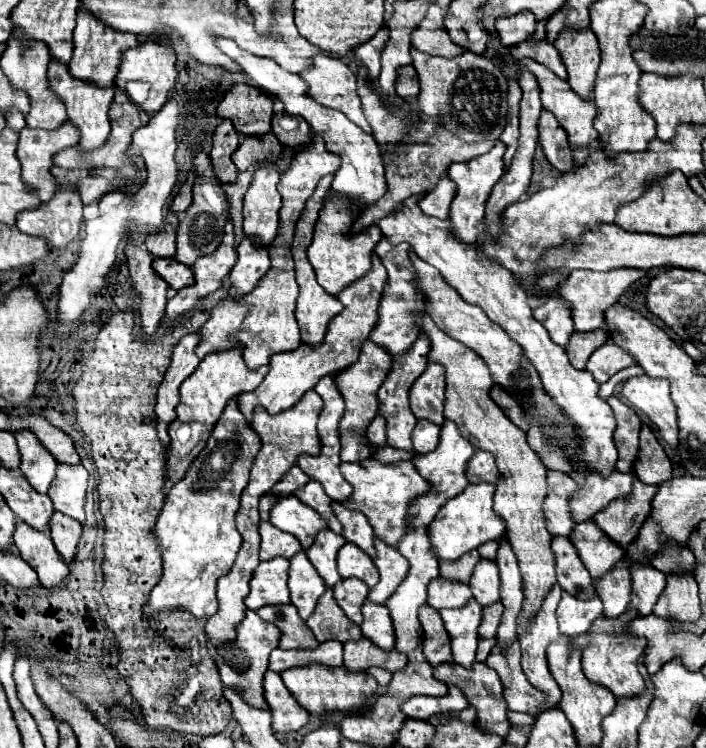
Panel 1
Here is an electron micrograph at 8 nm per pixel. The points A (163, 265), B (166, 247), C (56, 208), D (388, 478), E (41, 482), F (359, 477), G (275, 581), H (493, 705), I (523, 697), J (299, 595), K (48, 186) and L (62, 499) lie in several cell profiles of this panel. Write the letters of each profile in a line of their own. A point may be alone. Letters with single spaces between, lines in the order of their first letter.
A
B
C
D F
E
G
H
I
J
K
L

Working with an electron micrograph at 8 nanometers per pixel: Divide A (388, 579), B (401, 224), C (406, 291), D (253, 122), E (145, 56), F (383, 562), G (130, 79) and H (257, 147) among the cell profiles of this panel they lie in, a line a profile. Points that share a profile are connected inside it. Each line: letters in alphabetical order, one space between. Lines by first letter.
A F
B
C
D
E G
H

